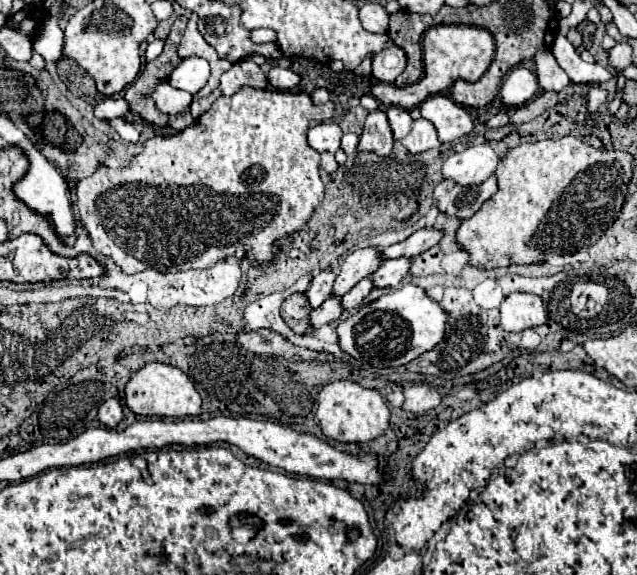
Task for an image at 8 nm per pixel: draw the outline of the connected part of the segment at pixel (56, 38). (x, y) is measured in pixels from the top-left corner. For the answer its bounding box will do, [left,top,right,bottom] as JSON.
[33,16,63,62]

